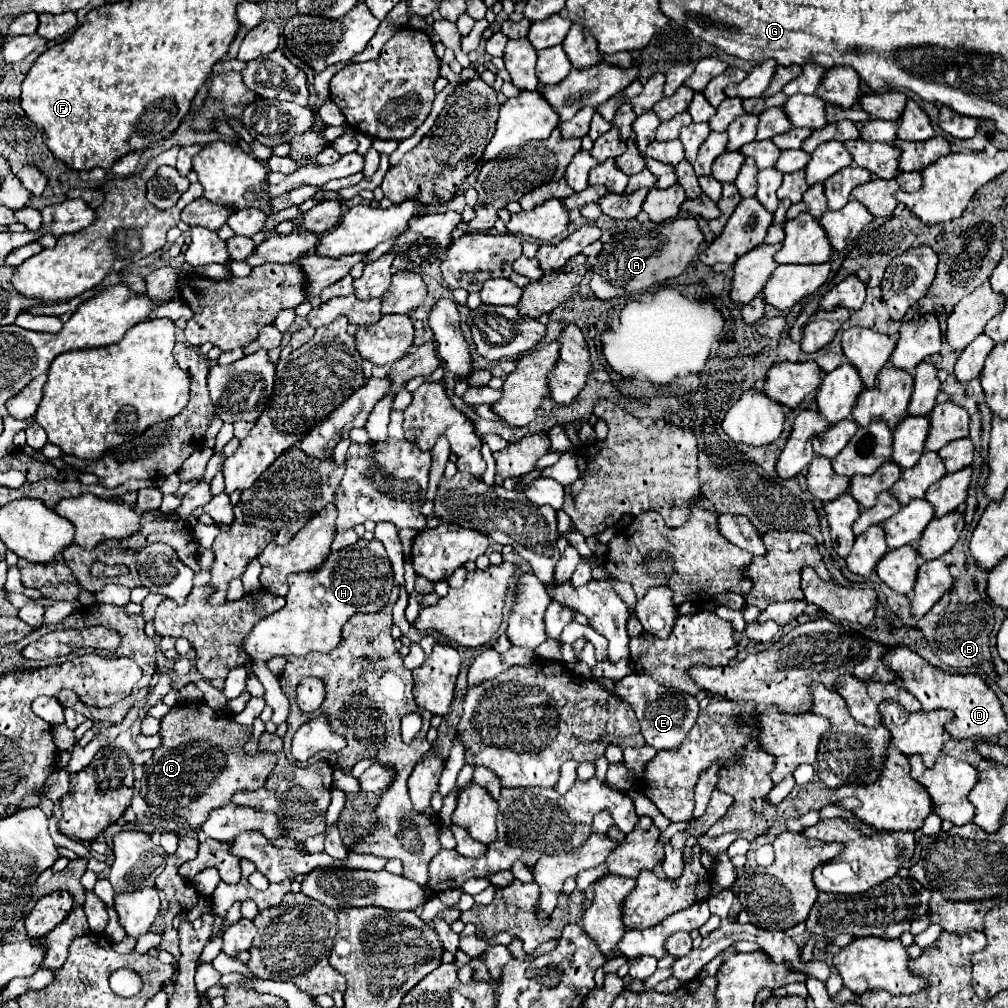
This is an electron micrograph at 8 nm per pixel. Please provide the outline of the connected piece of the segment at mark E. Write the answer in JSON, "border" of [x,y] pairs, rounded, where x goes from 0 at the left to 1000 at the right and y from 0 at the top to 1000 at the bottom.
{"border":[[[625,669],[617,673],[615,677],[611,677],[609,688],[627,700],[641,738],[651,744],[669,744],[671,740],[675,740],[692,710],[692,694],[688,690],[675,685],[659,685],[659,681],[655,681],[641,669]]]}

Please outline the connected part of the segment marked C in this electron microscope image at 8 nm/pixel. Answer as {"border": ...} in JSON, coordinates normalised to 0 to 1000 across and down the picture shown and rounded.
{"border":[[[179,696],[175,698],[159,718],[161,738],[153,744],[153,750],[143,760],[143,770],[139,774],[139,788],[147,796],[149,806],[157,810],[181,810],[190,821],[198,821],[212,802],[224,800],[236,784],[254,784],[262,780],[266,768],[274,760],[274,750],[270,746],[256,746],[248,750],[242,740],[250,732],[248,722],[234,720],[226,712],[212,712],[212,704],[202,696]]]}

